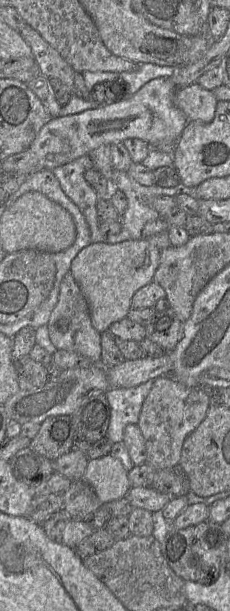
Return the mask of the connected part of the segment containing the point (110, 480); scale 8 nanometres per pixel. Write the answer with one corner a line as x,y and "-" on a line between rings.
111,454
89,460
82,480
94,489
102,504
125,497
131,489
128,471

